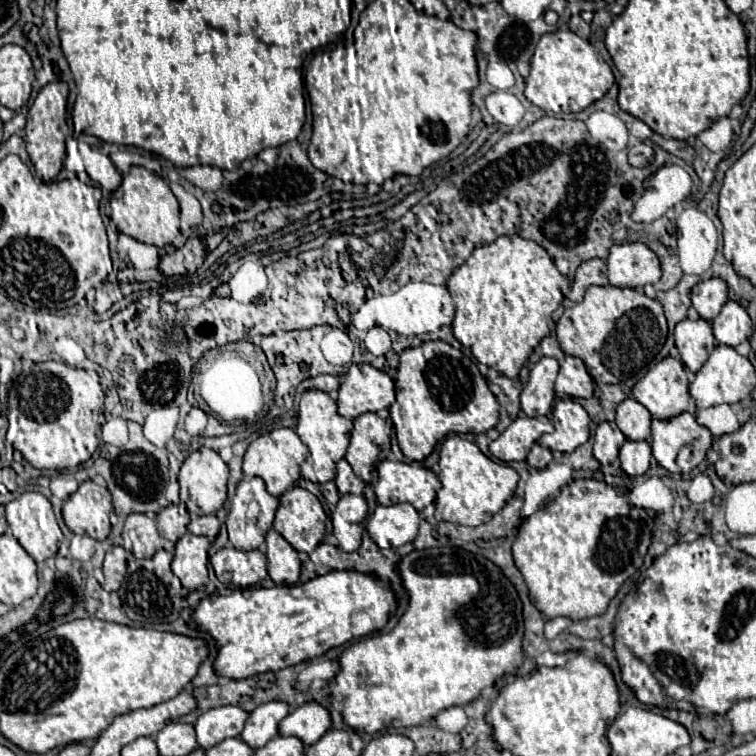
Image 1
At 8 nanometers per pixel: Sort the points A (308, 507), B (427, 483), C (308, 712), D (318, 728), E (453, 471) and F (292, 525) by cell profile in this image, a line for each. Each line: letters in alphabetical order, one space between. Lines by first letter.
A F
B
C D
E

